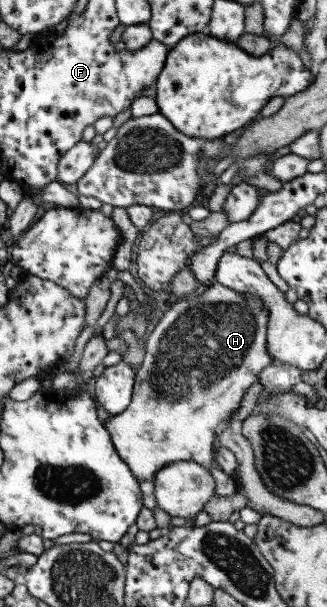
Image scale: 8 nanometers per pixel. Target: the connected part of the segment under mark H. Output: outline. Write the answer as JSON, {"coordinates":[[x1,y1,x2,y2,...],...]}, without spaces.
{"coordinates":[[211,281,201,294,188,296,180,304,176,302,174,304,163,304,163,310,161,312,160,320,156,323,151,335,145,341,143,361,138,365,138,369,136,369,133,378,134,382,130,403,118,414,107,415,101,413,101,421,103,422,104,429,108,431,107,433,109,434,112,448,118,454,118,457,128,465,128,469,130,469,132,475,136,477,138,482,152,480,154,473,162,469,164,465,176,461,194,461,198,465,208,469,208,472,212,475,212,480,214,480,214,493,216,495,226,496,233,494,236,492,233,477,226,475,221,469,213,466,212,457,216,449,216,433,219,430,219,426,227,420,234,412,234,409,239,407,238,403,240,403,242,396,252,383,257,382,257,377,263,372,264,367,273,364,274,359,268,355,268,350,265,349,265,330,268,319,267,310,262,306,262,303,256,295,252,295,252,293,236,293,236,291,232,291,232,289,228,289,228,287,224,287,224,285,220,285,216,281]]}

